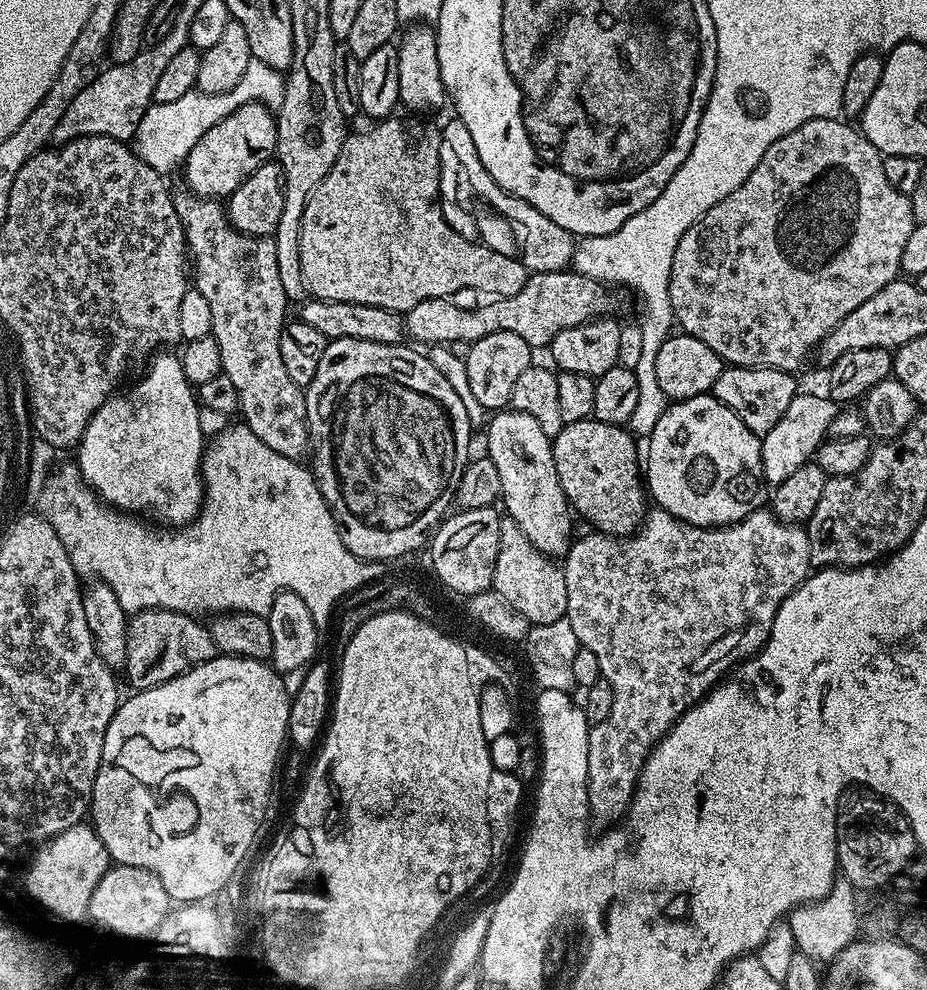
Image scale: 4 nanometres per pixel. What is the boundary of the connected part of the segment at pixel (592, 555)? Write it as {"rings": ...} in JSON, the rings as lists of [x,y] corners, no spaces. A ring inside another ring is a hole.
{"rings":[[[649,507],[644,513],[644,520],[631,536],[608,536],[605,532],[589,531],[589,536],[577,535],[568,546],[568,555],[563,557],[562,567],[566,574],[566,619],[574,626],[574,634],[581,648],[591,650],[598,657],[601,677],[607,678],[614,689],[614,706],[610,709],[610,718],[606,722],[591,725],[588,730],[588,811],[591,819],[600,826],[612,826],[627,813],[632,796],[636,792],[636,783],[644,768],[646,758],[652,752],[652,747],[663,738],[703,696],[708,695],[721,680],[725,679],[737,666],[745,660],[751,660],[759,652],[760,647],[768,640],[768,635],[774,622],[774,614],[778,614],[778,606],[797,586],[808,579],[813,571],[810,562],[810,538],[807,527],[799,524],[787,524],[779,520],[771,510],[754,510],[745,520],[736,524],[726,524],[719,528],[699,528],[685,520],[674,518],[665,508]],[[648,711],[656,711],[656,720],[644,720]],[[631,712],[636,712],[640,720],[624,720]]]}

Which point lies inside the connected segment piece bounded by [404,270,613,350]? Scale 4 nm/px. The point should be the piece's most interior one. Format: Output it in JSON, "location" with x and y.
{"location":[550,302]}

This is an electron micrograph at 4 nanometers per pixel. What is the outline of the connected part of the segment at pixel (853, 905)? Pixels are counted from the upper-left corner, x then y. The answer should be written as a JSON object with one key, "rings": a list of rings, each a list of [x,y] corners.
{"rings":[[[842,874],[832,883],[832,890],[822,900],[812,901],[790,912],[786,923],[792,930],[797,951],[817,964],[829,964],[846,946],[859,937],[862,918],[858,916],[857,889]]]}

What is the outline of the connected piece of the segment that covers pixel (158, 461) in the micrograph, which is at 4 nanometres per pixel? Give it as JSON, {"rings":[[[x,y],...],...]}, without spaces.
{"rings":[[[164,350],[159,354],[153,355],[147,361],[147,364],[149,364],[148,369],[144,372],[144,377],[133,388],[126,389],[121,396],[119,394],[109,396],[108,401],[92,415],[90,422],[86,426],[86,430],[80,438],[80,443],[75,449],[75,452],[77,451],[77,461],[75,460],[75,463],[79,467],[84,483],[93,492],[97,493],[104,503],[110,504],[113,508],[123,510],[129,514],[145,514],[144,512],[149,512],[153,516],[151,519],[160,526],[183,526],[191,524],[196,519],[201,508],[204,507],[204,478],[200,475],[200,464],[204,461],[206,437],[199,425],[199,410],[201,405],[198,403],[197,393],[194,391],[193,385],[188,383],[186,374],[182,374],[182,362],[179,355],[173,354],[171,356],[168,352],[171,351]]]}

